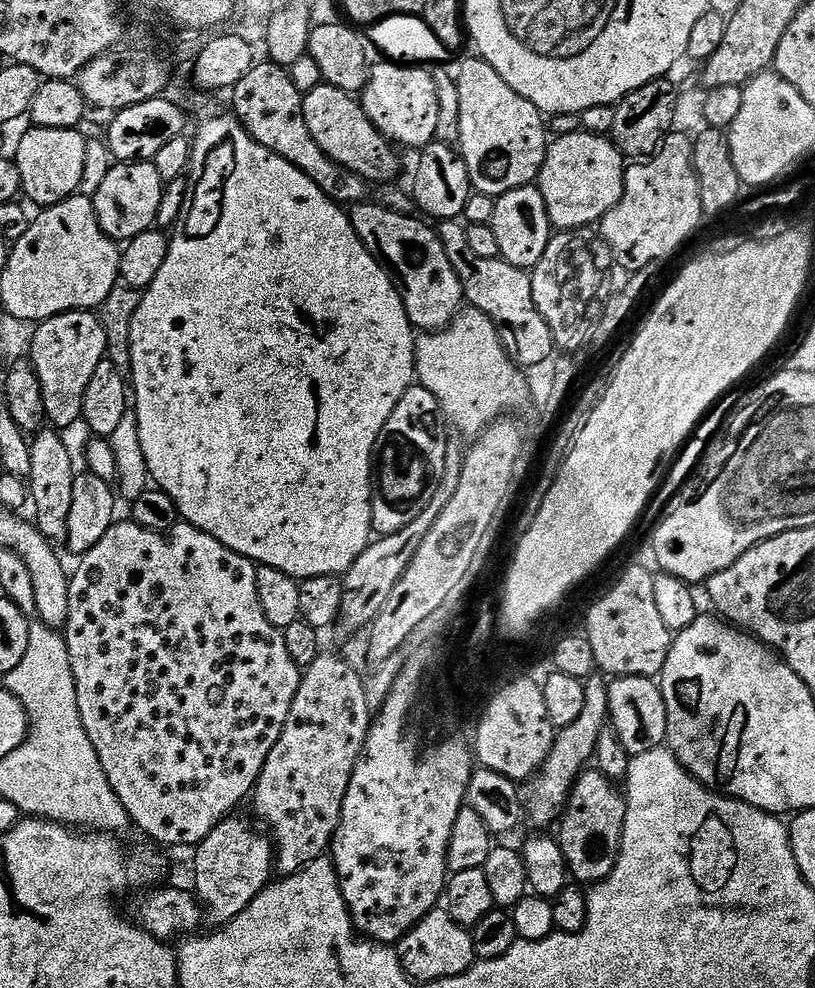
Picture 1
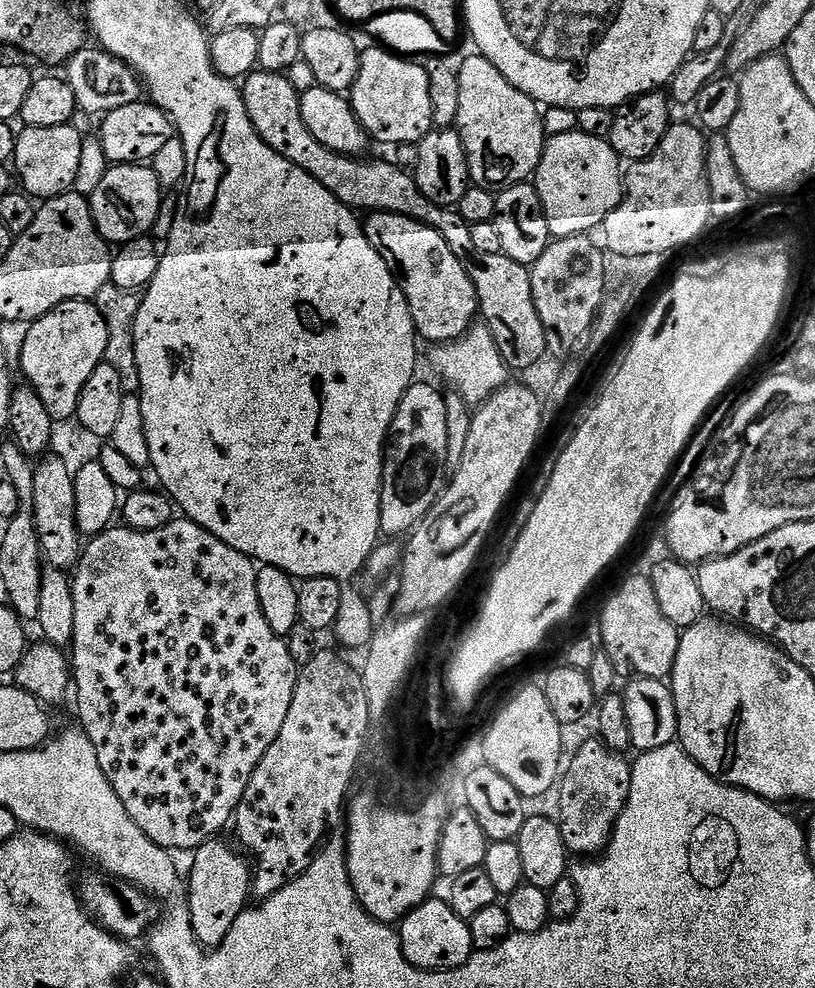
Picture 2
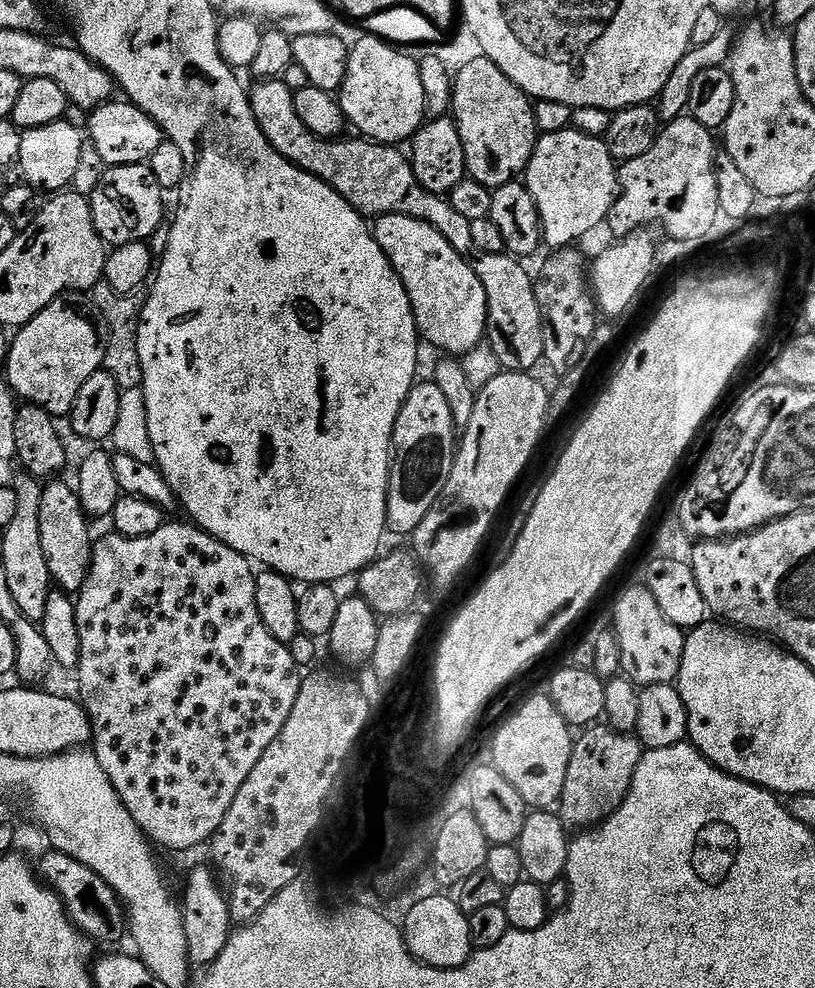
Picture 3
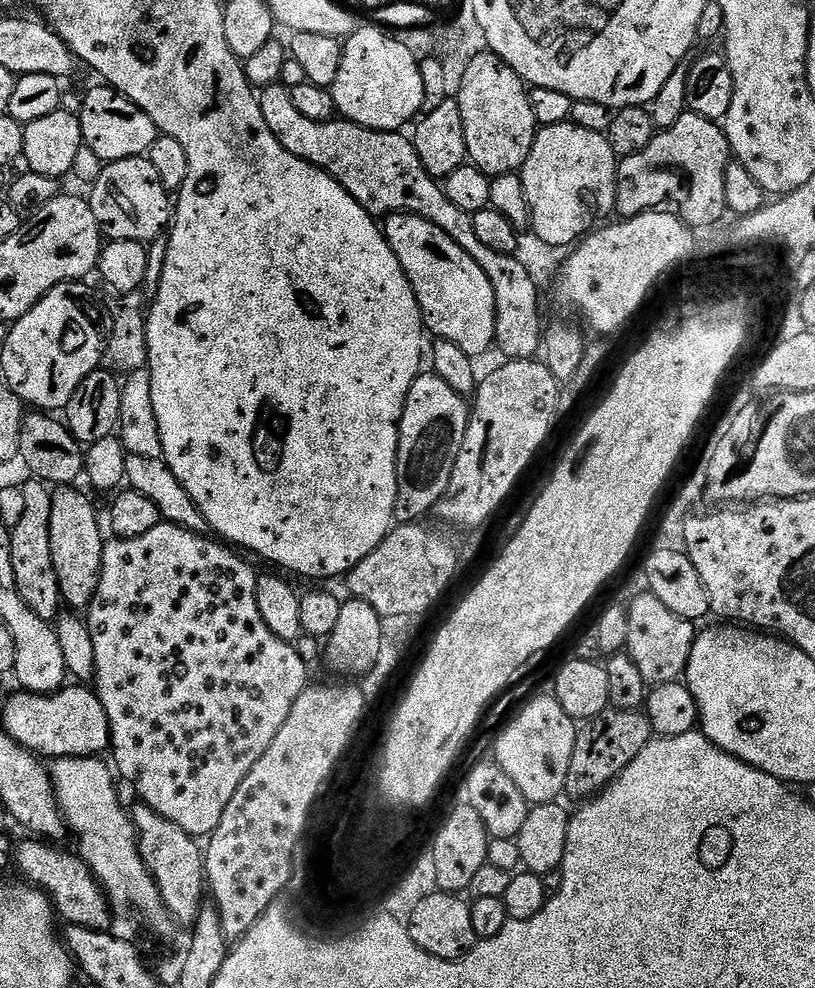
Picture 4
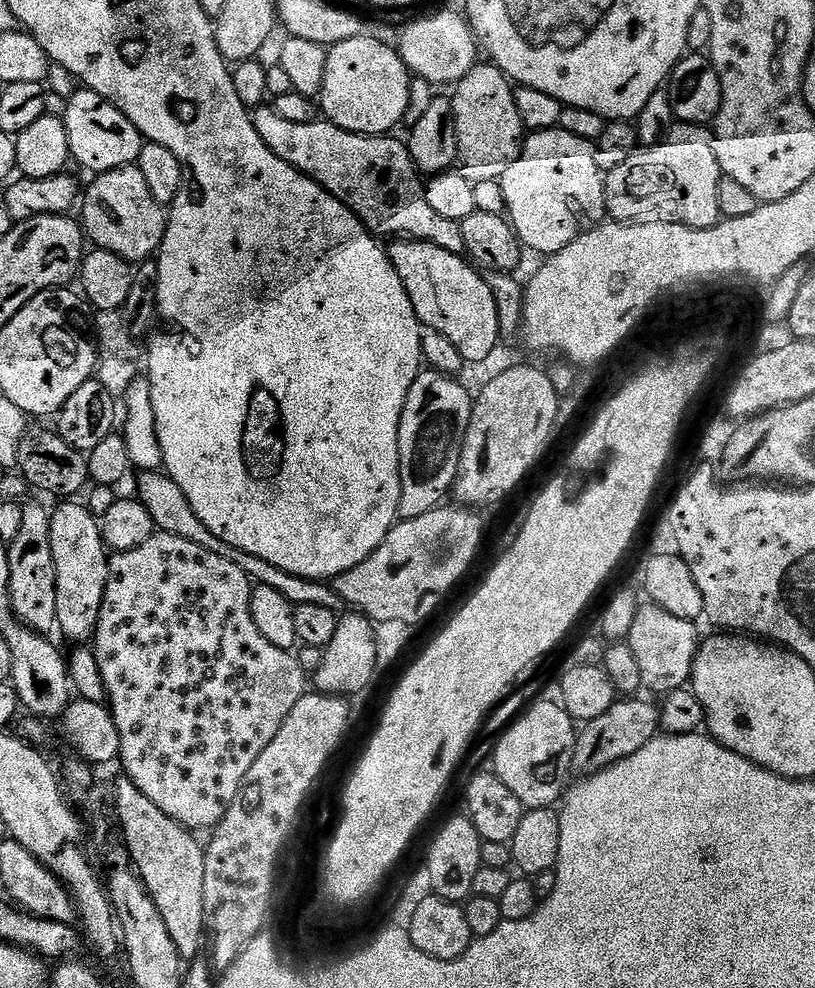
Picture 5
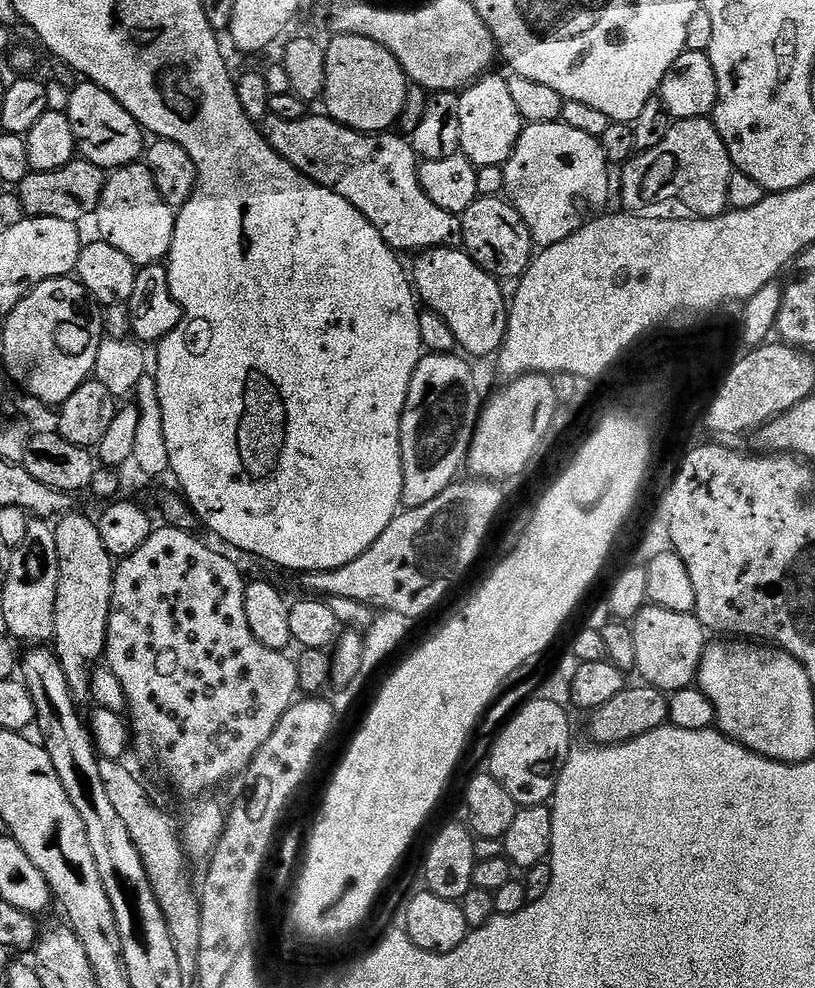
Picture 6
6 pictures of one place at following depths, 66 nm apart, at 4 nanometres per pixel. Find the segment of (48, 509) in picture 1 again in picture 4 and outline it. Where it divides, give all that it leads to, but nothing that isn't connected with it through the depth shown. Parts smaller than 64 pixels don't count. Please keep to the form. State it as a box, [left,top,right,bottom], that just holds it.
[50,490,106,609]

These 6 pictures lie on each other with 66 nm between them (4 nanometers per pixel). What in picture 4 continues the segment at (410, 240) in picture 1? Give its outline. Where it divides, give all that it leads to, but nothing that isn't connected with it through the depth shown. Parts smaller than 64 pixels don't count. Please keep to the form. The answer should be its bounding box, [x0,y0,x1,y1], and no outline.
[382,214,496,358]

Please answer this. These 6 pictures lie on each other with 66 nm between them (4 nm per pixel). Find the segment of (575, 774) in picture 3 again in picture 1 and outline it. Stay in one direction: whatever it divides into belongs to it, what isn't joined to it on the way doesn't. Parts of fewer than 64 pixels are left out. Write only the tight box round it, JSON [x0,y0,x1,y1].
[559,770,628,886]

